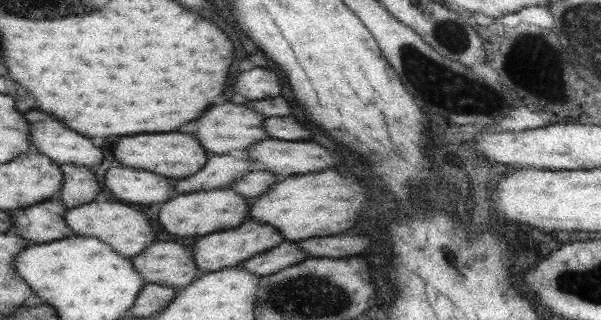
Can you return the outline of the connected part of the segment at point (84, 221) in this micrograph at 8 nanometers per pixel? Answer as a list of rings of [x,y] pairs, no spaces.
[[[93,199],[89,203],[67,208],[62,216],[72,235],[97,237],[121,257],[137,255],[145,246],[155,241],[155,231],[150,227],[145,214],[131,208],[127,203],[99,203]]]

